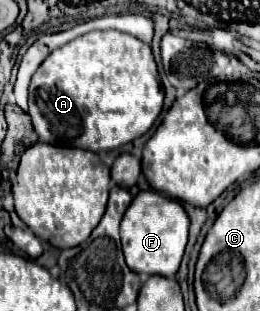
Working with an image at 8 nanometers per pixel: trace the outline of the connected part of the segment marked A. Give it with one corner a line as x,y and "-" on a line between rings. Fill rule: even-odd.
86,33
52,51
28,87
28,115
40,141
92,153
118,149
144,135
162,111
164,91
150,45
120,33

